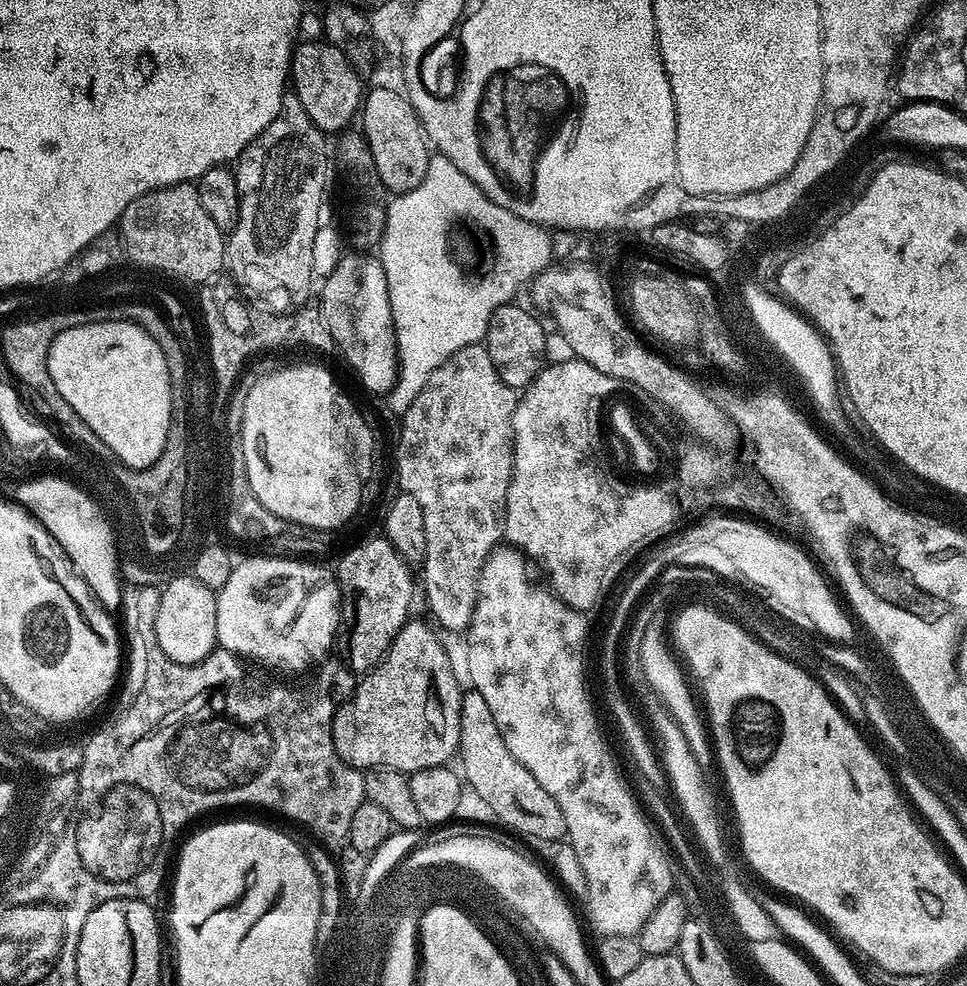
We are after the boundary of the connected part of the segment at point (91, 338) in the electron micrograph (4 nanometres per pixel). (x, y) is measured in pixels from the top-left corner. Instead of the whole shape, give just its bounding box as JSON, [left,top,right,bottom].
[48,320,172,468]

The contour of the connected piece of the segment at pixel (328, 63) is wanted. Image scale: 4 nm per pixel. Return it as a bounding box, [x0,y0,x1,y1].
[291,40,362,134]

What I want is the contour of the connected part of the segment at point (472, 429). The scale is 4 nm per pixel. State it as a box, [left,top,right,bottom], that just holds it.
[394,343,517,634]

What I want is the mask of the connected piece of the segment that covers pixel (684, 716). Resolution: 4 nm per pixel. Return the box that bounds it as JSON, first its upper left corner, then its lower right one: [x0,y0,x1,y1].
[640,616,714,767]

